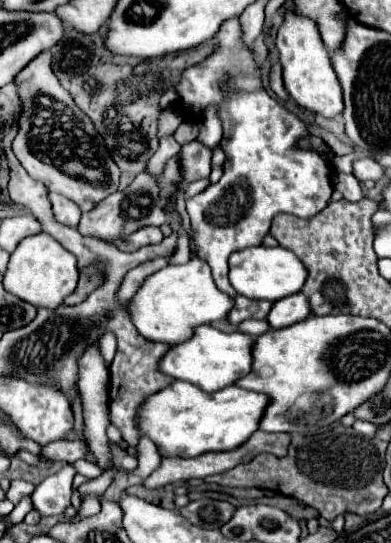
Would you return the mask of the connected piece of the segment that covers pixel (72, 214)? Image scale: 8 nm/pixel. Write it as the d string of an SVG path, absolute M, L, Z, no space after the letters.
M55 192L49 194L49 200L51 200L53 214L55 214L57 222L63 222L65 226L77 226L79 224L81 210L79 210L79 206L75 206L75 202L71 202L65 196L55 194Z

